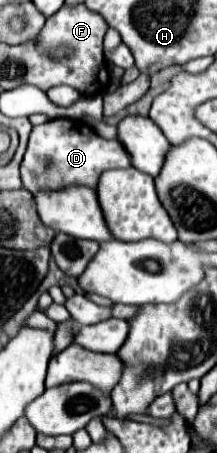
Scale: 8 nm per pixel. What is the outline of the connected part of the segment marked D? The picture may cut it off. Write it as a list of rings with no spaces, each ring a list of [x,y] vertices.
[[[51,119],[43,125],[33,127],[29,145],[21,163],[23,187],[31,193],[41,189],[61,189],[65,185],[87,185],[97,187],[99,175],[107,169],[129,167],[129,155],[117,139],[103,139],[87,123],[75,119]]]

